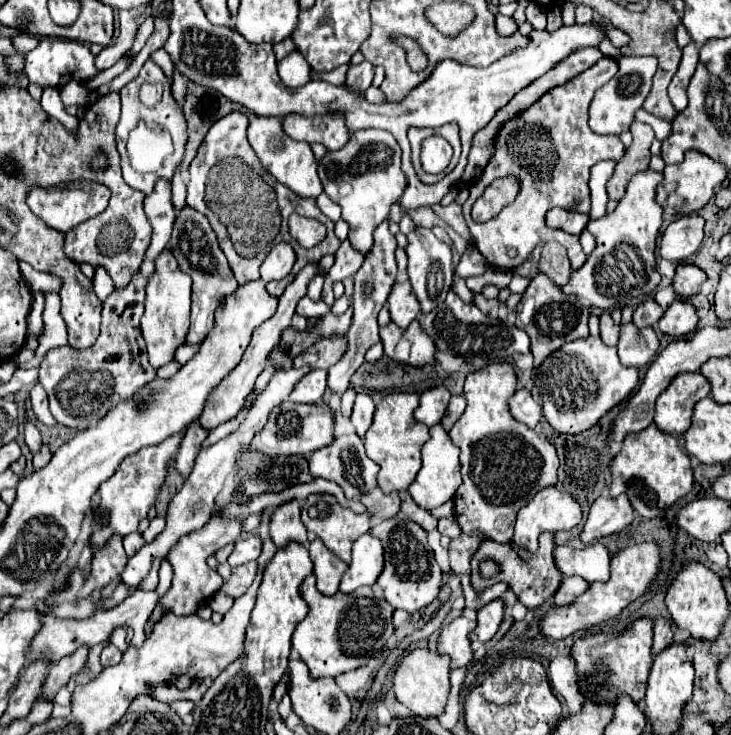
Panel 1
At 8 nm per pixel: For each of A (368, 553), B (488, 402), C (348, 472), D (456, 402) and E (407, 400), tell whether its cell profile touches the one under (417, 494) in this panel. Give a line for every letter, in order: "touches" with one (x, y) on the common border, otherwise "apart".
A: apart
B: touches (459, 459)
C: apart
D: touches (443, 428)
E: touches (421, 458)

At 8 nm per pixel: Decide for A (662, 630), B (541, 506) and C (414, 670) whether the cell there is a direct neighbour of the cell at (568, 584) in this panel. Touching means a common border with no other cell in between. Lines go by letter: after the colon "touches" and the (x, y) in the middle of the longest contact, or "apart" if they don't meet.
A: apart
B: apart
C: apart

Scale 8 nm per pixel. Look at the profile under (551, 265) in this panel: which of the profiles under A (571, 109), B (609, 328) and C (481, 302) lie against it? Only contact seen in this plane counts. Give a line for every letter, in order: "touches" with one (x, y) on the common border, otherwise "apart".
A: touches (565, 250)
B: apart
C: apart

